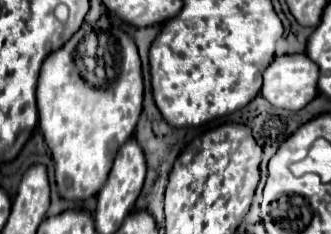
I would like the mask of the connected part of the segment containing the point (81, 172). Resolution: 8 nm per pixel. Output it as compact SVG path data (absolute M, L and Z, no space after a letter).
M82 30L78 34L74 34L64 48L52 52L40 70L38 77L38 90L36 90L36 98L38 98L38 128L44 134L44 140L52 152L54 158L54 168L56 168L56 186L62 198L66 200L86 200L90 196L96 196L100 192L100 188L104 186L108 172L112 168L112 160L114 154L118 152L118 148L134 134L136 122L140 118L143 104L143 75L140 58L138 58L138 50L134 40L124 32L124 44L120 42L120 46L124 46L124 58L118 66L118 76L116 80L106 88L94 88L92 84L84 82L82 76L76 70L74 64L74 50L78 46L78 42L82 40Z

